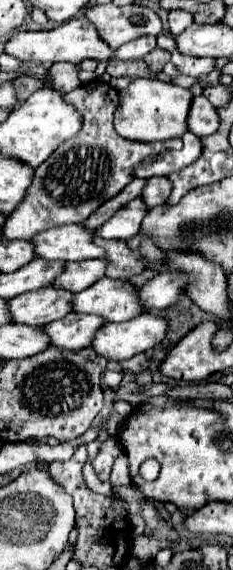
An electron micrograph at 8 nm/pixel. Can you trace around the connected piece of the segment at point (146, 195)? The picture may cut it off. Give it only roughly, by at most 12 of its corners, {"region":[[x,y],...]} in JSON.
{"region":[[168,177],[148,179],[142,199],[148,209],[164,205],[172,193]]}

